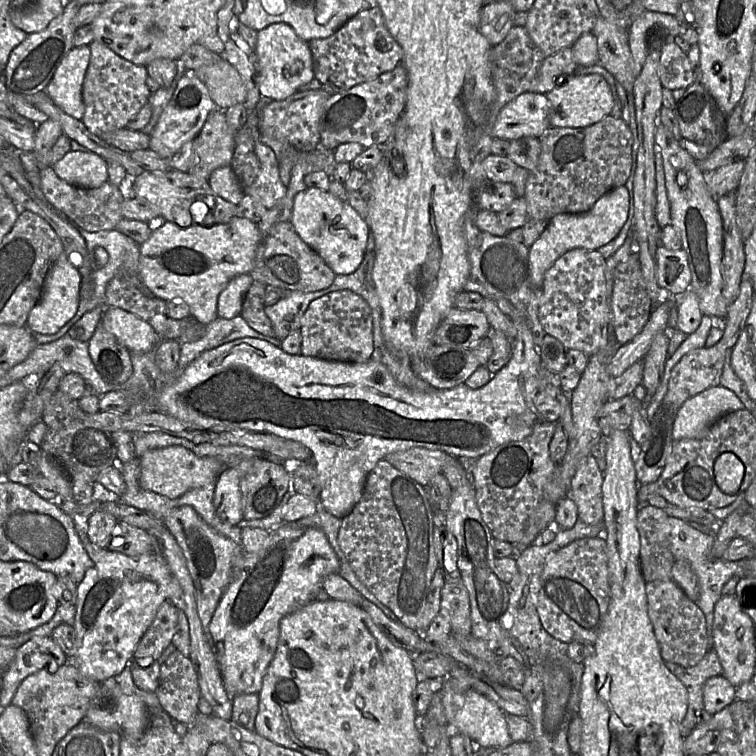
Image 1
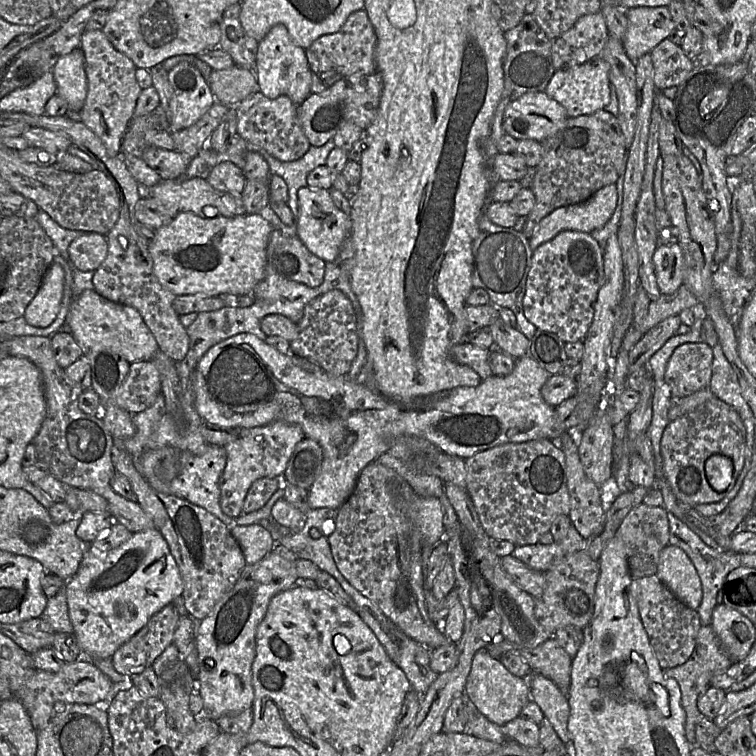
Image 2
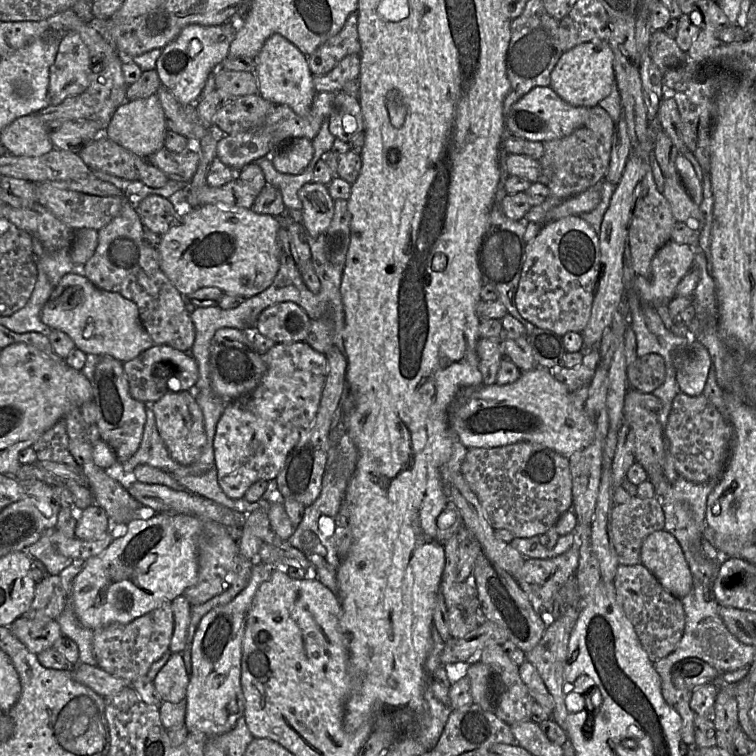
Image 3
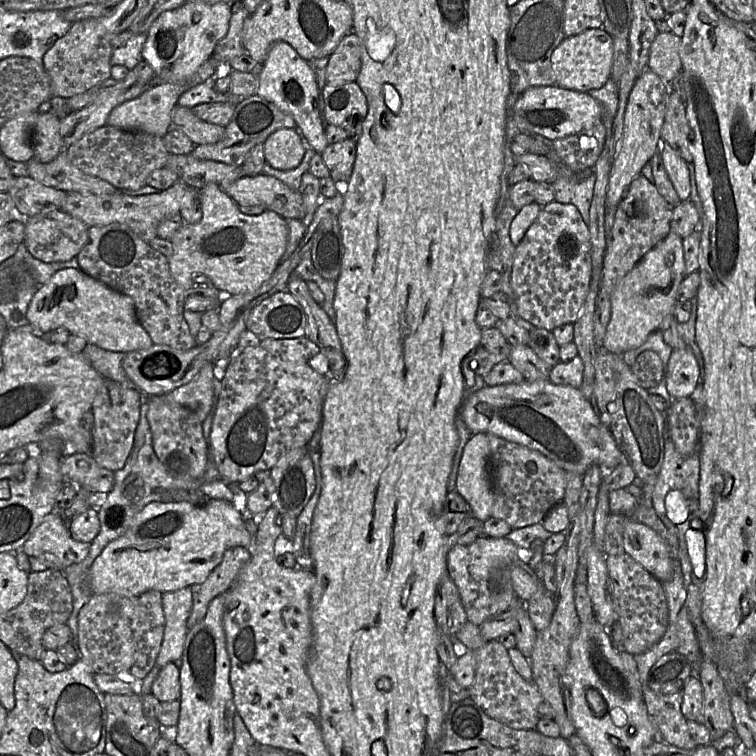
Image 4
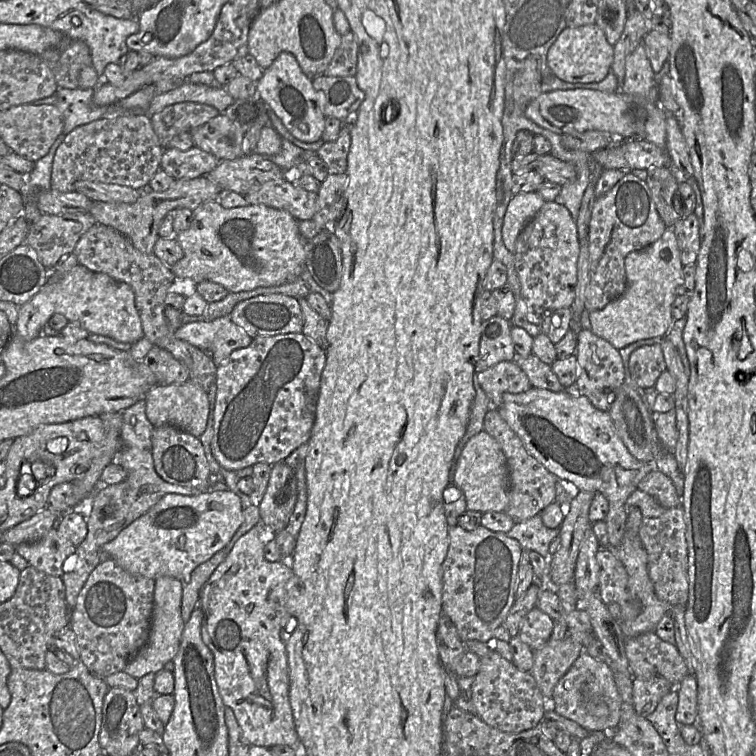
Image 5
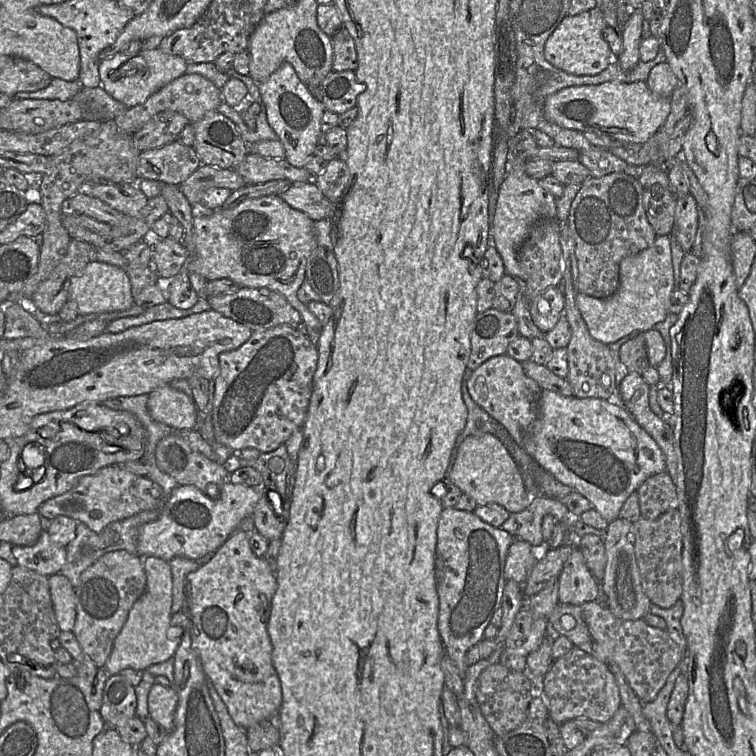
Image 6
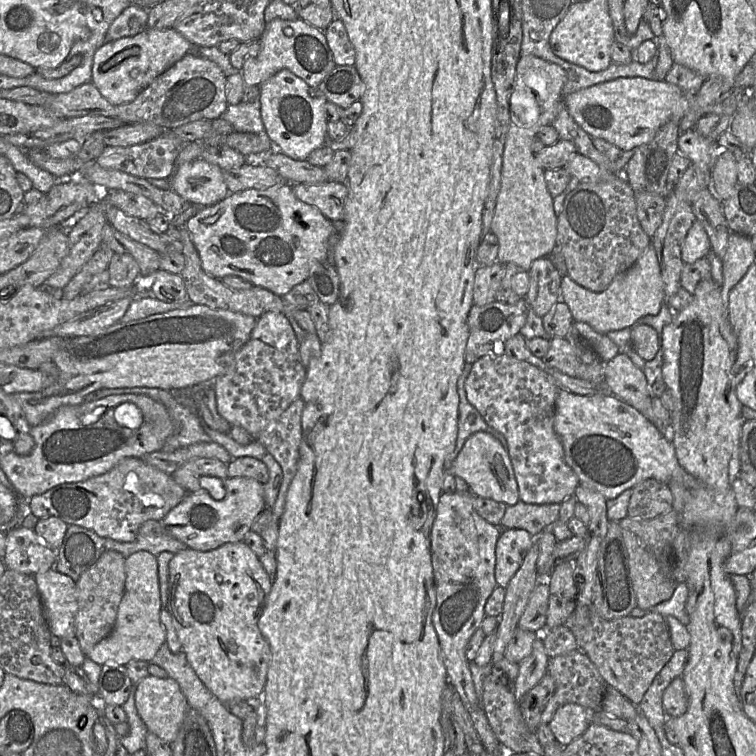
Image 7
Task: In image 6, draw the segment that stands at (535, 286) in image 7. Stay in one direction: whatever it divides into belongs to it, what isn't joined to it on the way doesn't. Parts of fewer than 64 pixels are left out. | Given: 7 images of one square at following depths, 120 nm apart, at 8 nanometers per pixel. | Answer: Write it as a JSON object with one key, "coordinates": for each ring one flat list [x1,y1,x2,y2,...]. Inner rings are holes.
{"coordinates":[[550,287,531,300,530,314,544,333,552,330,564,312,565,302,559,287]]}

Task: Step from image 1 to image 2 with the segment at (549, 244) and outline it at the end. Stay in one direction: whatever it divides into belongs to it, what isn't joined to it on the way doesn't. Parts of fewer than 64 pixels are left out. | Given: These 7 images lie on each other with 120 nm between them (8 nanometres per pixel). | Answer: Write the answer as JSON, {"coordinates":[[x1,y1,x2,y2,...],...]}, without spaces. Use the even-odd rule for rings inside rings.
{"coordinates":[[613,184,599,189,581,203,553,210,540,221,530,237,530,249,534,251,565,230,591,233,603,227,613,215,617,199,617,189]]}

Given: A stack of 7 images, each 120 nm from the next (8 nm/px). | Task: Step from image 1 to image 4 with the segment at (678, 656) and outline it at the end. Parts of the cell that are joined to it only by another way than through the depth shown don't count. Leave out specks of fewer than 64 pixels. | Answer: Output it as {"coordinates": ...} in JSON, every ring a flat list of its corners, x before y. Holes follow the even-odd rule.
{"coordinates":[[627,554,607,555,606,565,614,609,623,632,622,650,637,655,657,643,669,624,669,611,662,583]]}

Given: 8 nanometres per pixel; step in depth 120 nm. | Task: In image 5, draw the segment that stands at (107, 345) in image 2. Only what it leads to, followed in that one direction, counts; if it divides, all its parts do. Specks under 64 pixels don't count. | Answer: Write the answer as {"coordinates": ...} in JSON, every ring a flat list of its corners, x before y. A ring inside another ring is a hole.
{"coordinates":[[80,264,59,279,46,282,36,295,20,307,13,333,24,341,34,339,42,333,54,314,62,314,68,321,80,323,89,334,110,337,122,343,133,344,144,337,132,288]]}

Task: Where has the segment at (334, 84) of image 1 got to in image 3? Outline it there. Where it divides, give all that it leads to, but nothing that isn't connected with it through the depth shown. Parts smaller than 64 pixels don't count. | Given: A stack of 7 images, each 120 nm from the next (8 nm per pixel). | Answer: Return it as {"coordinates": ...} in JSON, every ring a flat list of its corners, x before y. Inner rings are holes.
{"coordinates":[[356,11,348,17,339,33,329,38,307,56,308,66,314,76,324,75,331,71,345,56,360,55,360,51]]}

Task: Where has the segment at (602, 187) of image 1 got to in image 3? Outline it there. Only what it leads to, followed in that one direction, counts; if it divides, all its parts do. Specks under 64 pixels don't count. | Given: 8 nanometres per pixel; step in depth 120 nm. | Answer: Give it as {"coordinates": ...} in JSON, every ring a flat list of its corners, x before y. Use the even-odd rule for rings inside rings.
{"coordinates":[[599,106,589,109,582,126,563,138,542,142,544,153,539,160,541,174,538,182,549,190,549,197,566,200,604,180,610,162,615,122]]}

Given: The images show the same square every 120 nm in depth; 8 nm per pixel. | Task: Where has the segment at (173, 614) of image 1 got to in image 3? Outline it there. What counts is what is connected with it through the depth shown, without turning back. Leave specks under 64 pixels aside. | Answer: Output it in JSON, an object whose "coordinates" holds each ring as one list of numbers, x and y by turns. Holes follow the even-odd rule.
{"coordinates":[[171,602,136,618,127,624,111,624,93,630,93,652,97,666,110,675,132,683,146,676,152,664,169,650,174,630,174,616]]}

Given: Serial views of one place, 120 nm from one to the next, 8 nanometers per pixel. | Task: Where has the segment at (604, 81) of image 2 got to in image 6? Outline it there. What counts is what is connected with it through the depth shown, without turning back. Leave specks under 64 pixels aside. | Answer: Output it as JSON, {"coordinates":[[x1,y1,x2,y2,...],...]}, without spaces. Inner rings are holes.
{"coordinates":[[599,7,573,16,566,15,545,43,546,60,559,70,577,76,601,73,613,60,610,47,603,37,605,26,603,12]]}

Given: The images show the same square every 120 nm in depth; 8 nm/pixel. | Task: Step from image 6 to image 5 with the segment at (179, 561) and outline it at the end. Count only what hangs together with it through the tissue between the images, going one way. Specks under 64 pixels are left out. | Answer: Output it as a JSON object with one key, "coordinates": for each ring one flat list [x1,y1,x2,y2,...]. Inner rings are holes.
{"coordinates":[[235,543,224,546,208,561,196,567,187,578,180,580,183,587,181,616,187,622,195,609,203,586,207,583,215,569,225,560]]}

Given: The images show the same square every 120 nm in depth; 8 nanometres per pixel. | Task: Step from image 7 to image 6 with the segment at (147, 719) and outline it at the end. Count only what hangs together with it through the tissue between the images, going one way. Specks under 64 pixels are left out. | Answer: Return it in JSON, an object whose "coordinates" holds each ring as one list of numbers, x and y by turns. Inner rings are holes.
{"coordinates":[[154,683,148,695,148,712,157,724,167,733,174,728,174,716,178,703,178,694,173,686]]}

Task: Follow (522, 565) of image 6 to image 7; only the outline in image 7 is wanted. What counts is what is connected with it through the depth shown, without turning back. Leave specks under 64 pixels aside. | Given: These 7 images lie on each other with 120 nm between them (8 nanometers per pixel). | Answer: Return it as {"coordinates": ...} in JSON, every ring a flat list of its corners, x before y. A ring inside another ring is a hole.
{"coordinates":[[501,530,495,548,495,579,499,586,506,589,532,544,533,538,526,530]]}

